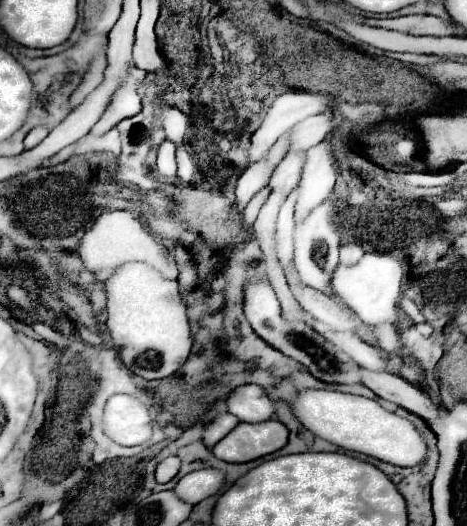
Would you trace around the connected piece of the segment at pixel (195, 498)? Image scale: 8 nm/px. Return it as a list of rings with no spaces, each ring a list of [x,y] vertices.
[[[200,469],[184,475],[174,487],[174,491],[186,503],[196,505],[208,499],[210,495],[218,493],[224,487],[224,483],[226,483],[226,473],[222,473],[220,469]]]

